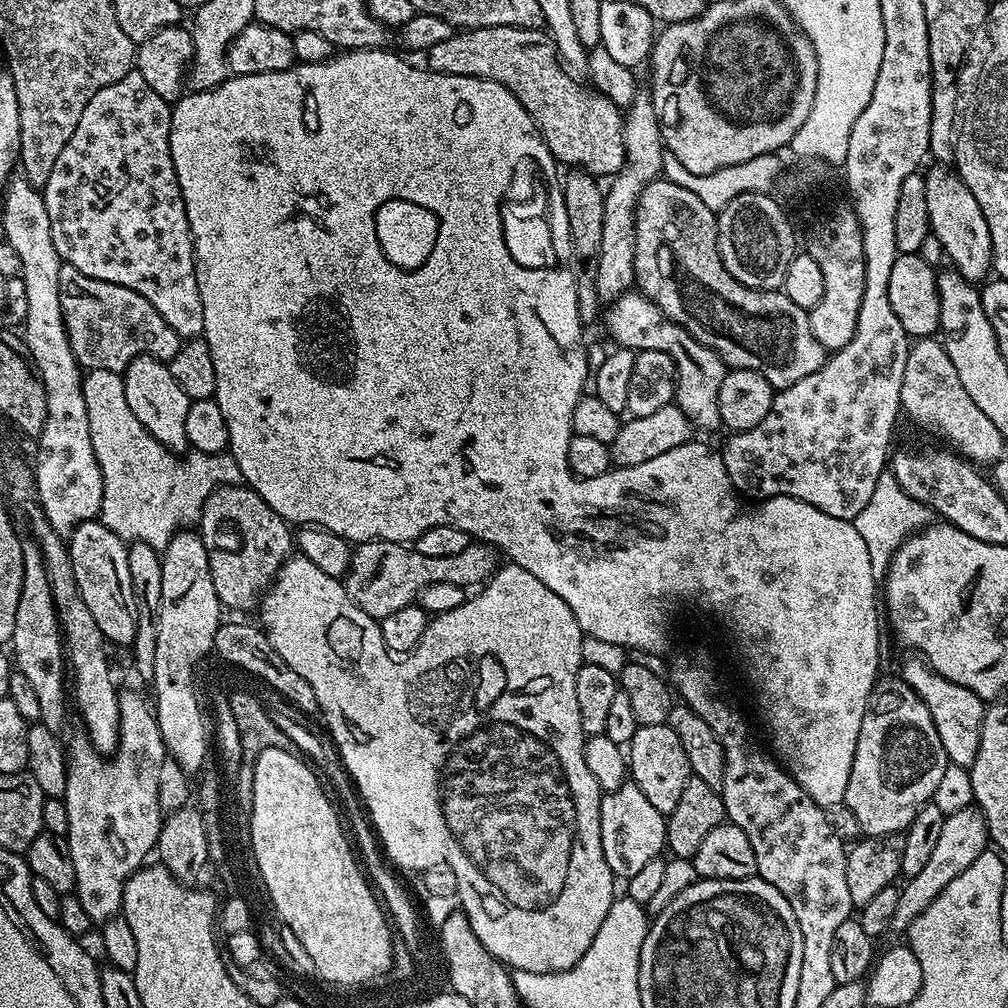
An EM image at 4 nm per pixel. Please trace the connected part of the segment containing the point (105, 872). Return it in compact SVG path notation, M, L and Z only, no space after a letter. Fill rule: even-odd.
M121 691L120 695L120 740L117 742L116 751L111 758L105 758L100 753L92 749L92 743L88 741L87 735L79 734L72 741L66 744L66 761L68 772L66 774L66 790L63 794L63 802L66 806L66 815L70 817L70 830L66 837L68 841L68 849L70 850L70 859L74 861L74 882L76 890L74 895L78 902L82 904L86 914L92 922L103 922L112 919L121 911L124 902L124 883L129 877L139 869L145 861L149 859L148 855L153 855L156 843L160 837L160 826L162 823L162 813L160 803L158 802L158 770L162 770L162 762L166 758L164 743L162 742L162 734L158 730L158 722L156 721L155 711L139 696L136 692Z

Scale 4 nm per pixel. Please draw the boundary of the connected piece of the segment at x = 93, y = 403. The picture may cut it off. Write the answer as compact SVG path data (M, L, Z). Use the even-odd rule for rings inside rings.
M87 369L82 376L82 394L90 418L90 442L102 474L98 520L125 542L164 549L182 526L199 521L206 498L215 488L241 483L238 462L227 451L189 451L179 456L153 438L150 430L134 418L134 410L126 406L121 373Z

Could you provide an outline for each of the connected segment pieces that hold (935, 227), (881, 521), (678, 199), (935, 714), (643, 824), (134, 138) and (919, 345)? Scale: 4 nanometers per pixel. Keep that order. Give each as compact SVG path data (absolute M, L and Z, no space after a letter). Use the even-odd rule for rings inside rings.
M939 162L931 166L933 168L929 172L923 173L926 182L926 214L930 214L931 235L942 242L945 257L950 261L951 267L960 272L962 278L971 282L987 281L993 271L992 243L990 226L986 226L982 206L978 206L974 194L970 194L966 182L962 182L955 167Z
M885 470L874 486L874 494L871 495L870 502L866 502L862 514L858 514L854 521L858 535L862 538L862 542L866 542L866 550L870 550L872 573L877 582L883 581L888 563L891 562L896 547L904 541L905 537L921 528L927 528L933 520L932 509L914 499L900 485L900 481L892 475L891 471Z
M663 178L651 180L642 190L640 200L636 204L636 241L634 242L635 287L647 300L657 304L662 310L662 314L666 314L666 318L670 318L675 324L682 326L690 334L694 334L694 338L698 338L698 342L710 346L710 350L714 350L718 355L724 357L725 365L729 369L745 368L746 370L760 372L766 378L766 382L770 382L773 390L794 386L794 382L802 382L802 378L817 372L823 366L826 359L826 349L818 342L818 338L814 338L814 334L810 330L809 309L802 306L794 306L794 302L790 302L790 298L783 290L751 288L733 278L726 270L726 266L720 257L718 234L716 233L716 217L717 213L712 212L710 206L706 206L706 202L702 202L702 198L698 198L695 194L690 194L690 190L686 190L682 186L678 186L674 182Z
M912 658L904 664L902 678L926 702L926 710L930 710L930 718L934 718L934 726L938 730L938 738L942 738L942 746L948 755L949 765L956 764L964 770L971 769L974 758L978 758L978 742L982 736L982 722L986 711L985 701L978 698L966 686L958 686L958 682L950 682L942 678L923 659Z
M625 782L622 787L613 792L603 793L600 797L600 825L602 826L602 854L606 854L606 866L610 866L613 877L627 878L638 874L646 862L657 859L666 848L666 816L665 813L654 810L650 802L646 802L646 794L638 790L638 786Z
M135 70L127 72L122 78L118 78L118 82L98 90L98 94L94 94L94 98L86 102L86 110L82 110L78 130L70 134L70 142L66 142L62 154L58 154L58 162L54 162L54 171L50 173L50 182L46 182L42 191L46 202L46 214L50 214L50 238L54 238L54 250L58 250L61 261L74 266L74 270L78 270L83 276L98 278L102 282L114 282L118 286L126 286L142 294L142 298L146 298L146 302L150 302L150 306L154 306L154 310L158 310L158 314L166 318L166 326L173 328L180 335L181 341L185 341L197 339L204 331L204 323L202 298L198 294L196 281L196 254L192 250L192 231L186 218L186 206L170 154L171 117L172 109L169 101L154 94L154 90L150 90L148 83L142 79L142 74L138 74Z
M920 338L909 347L906 370L902 370L900 407L905 417L908 415L924 428L933 428L942 439L949 440L965 461L991 466L1005 455L1006 442L1002 434L998 434L998 426L974 406L958 378L958 370L954 370L954 362L950 362L950 354L946 354L939 339Z

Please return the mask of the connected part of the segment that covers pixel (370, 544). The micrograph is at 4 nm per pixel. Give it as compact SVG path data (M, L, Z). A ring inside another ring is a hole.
M368 540L364 544L355 545L352 561L348 563L348 571L344 573L342 583L353 602L366 610L370 618L379 622L386 618L386 614L395 614L397 610L402 610L402 606L417 603L420 592L426 590L426 586L434 586L436 582L450 582L465 590L483 585L492 579L497 570L496 556L497 549L491 544L479 542L470 542L466 550L459 554L449 554L447 558L429 558L426 554L418 554L415 546L389 540Z

